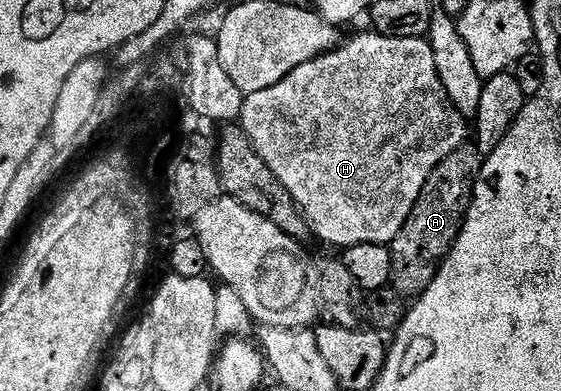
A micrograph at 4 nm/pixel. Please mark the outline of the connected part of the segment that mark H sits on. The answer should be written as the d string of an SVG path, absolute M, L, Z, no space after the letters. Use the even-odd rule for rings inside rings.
M376 33L368 34L357 35L354 39L346 38L333 50L326 51L324 55L299 65L299 69L283 77L283 81L279 81L271 89L246 95L239 120L240 127L245 130L245 136L251 146L257 150L259 157L263 157L267 169L271 169L271 173L275 173L275 177L287 189L287 193L291 193L294 203L297 204L297 210L305 216L310 232L338 249L368 243L392 244L394 237L403 229L411 209L415 209L415 201L419 201L419 193L423 193L423 185L427 185L427 177L431 177L439 161L443 161L451 153L455 153L455 149L466 146L467 143L465 139L467 119L452 104L443 82L440 81L435 56L428 38L400 39Z

